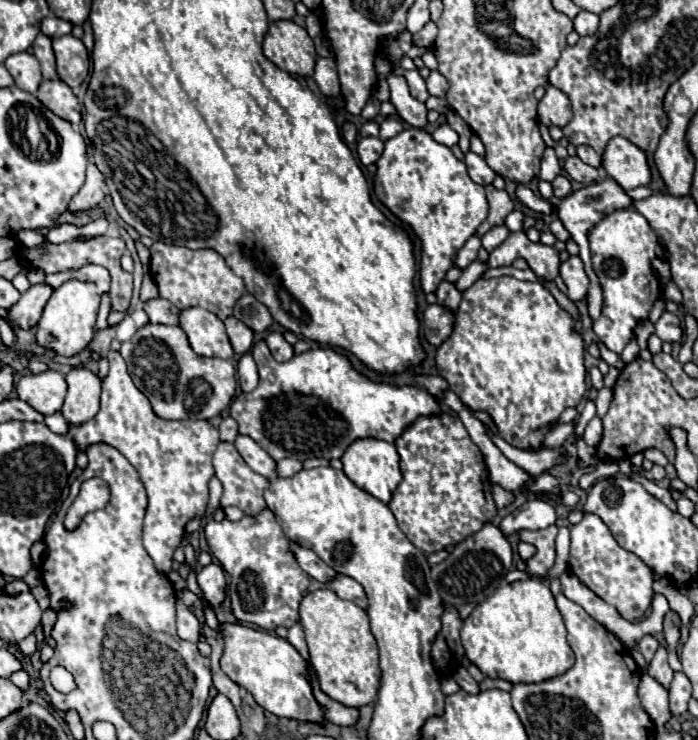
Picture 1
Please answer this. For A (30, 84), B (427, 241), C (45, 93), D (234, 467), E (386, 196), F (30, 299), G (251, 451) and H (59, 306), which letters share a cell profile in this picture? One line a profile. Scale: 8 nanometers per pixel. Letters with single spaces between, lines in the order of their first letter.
A
B E
C
D
F
G
H

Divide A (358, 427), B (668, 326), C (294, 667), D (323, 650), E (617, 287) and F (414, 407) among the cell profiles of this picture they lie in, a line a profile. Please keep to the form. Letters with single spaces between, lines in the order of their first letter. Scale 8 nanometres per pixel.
A F
B
C
D
E

